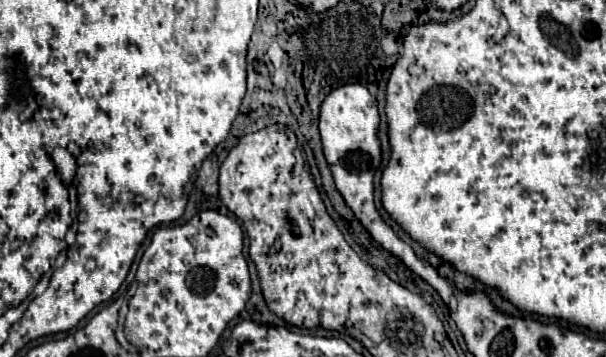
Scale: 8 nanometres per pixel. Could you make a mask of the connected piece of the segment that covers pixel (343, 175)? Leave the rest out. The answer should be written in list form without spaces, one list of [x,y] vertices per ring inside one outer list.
[[[362,84],[340,86],[324,98],[324,102],[320,106],[318,130],[320,130],[326,162],[330,164],[330,170],[332,170],[332,176],[334,176],[334,182],[336,182],[336,190],[342,194],[346,206],[360,220],[360,224],[370,232],[370,236],[382,248],[386,248],[390,254],[398,256],[422,280],[426,280],[440,294],[440,298],[446,302],[446,306],[450,306],[454,286],[450,282],[446,282],[442,276],[438,276],[438,272],[430,264],[422,262],[414,254],[414,250],[406,242],[402,242],[390,226],[386,226],[386,222],[382,220],[382,216],[374,208],[374,186],[372,186],[374,166],[378,166],[380,160],[382,160],[380,140],[376,136],[378,122],[380,122],[380,114],[378,114],[376,100],[370,96],[370,92]]]

